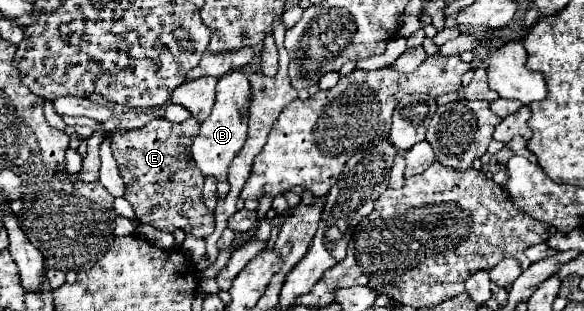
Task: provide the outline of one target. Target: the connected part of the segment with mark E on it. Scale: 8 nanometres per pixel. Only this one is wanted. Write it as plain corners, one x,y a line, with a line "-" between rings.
165,118
153,120
147,128
129,130
129,132
115,132
111,134
111,150
119,166
119,174
125,182
125,198
133,206
137,220
141,224
151,224
159,230
173,232
175,228
183,228
185,232
191,232
193,236
207,238
213,232
213,212
209,212
203,204
203,174
191,160
191,140
195,138
195,132
199,130
199,122
195,118
189,118
181,124
173,124

